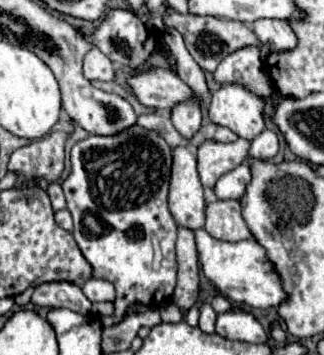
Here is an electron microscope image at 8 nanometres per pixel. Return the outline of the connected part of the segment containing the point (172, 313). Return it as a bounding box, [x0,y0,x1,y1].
[159,303,183,323]

